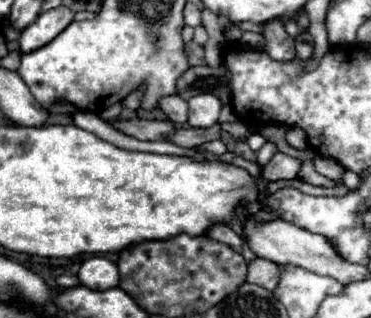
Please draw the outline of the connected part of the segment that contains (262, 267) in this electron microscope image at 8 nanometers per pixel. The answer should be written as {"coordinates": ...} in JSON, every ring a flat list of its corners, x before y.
{"coordinates":[[255,258,249,264,247,282,263,286,263,288,273,292,277,288,277,284,279,284,279,276,281,276,281,268,275,262,269,262,269,260,263,260,263,258]]}

